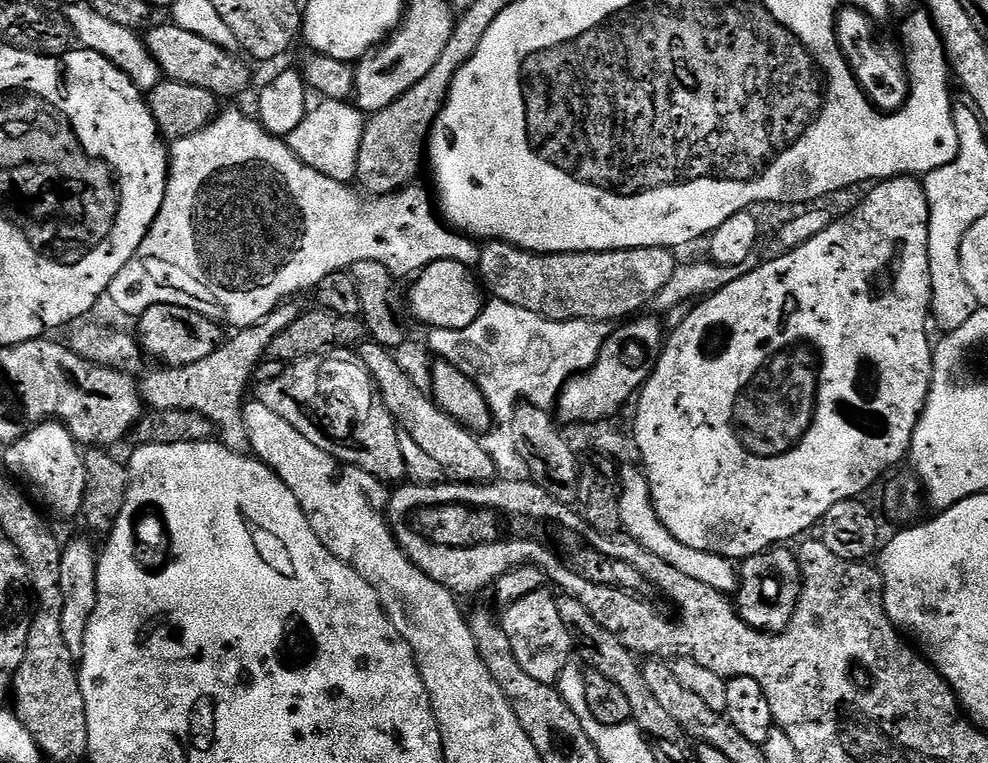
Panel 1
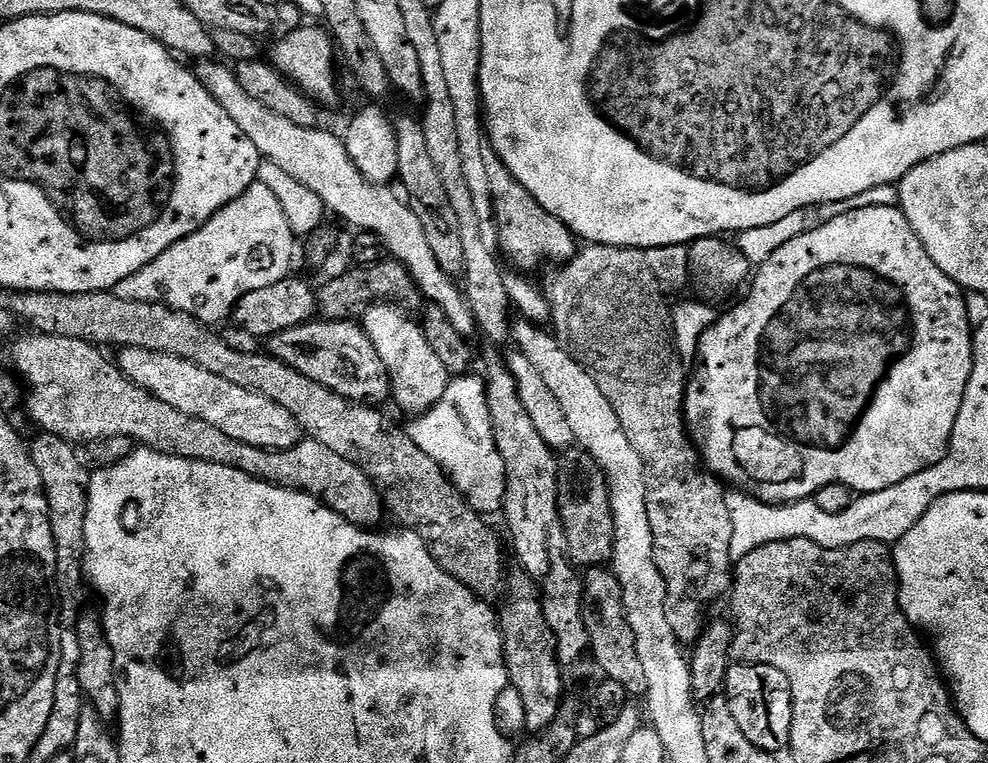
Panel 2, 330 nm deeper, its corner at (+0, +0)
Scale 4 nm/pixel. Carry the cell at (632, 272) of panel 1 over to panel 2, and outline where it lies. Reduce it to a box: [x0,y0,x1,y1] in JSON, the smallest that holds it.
[482,146,578,274]

